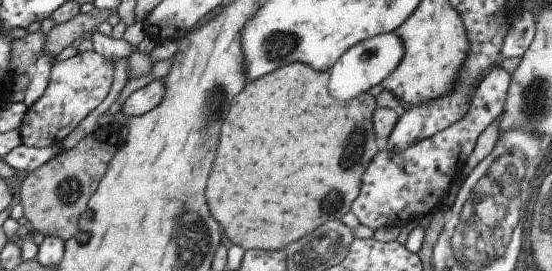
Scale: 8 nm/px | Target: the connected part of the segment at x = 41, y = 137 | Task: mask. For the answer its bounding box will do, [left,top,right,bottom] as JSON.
[19,51,114,149]

